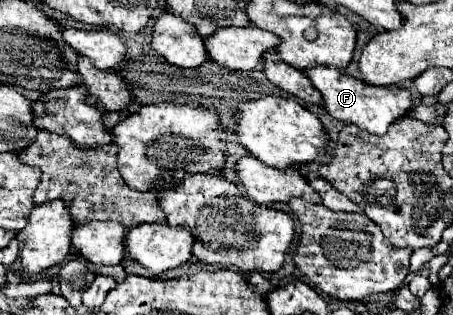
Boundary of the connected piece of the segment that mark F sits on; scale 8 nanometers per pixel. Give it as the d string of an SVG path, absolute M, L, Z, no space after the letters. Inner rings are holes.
M315 66L315 68L305 70L305 74L311 78L315 88L321 92L323 106L335 120L357 124L361 130L367 130L369 134L377 134L377 136L385 134L389 124L397 122L397 118L407 116L407 112L413 108L413 98L407 88L371 86L331 66Z

